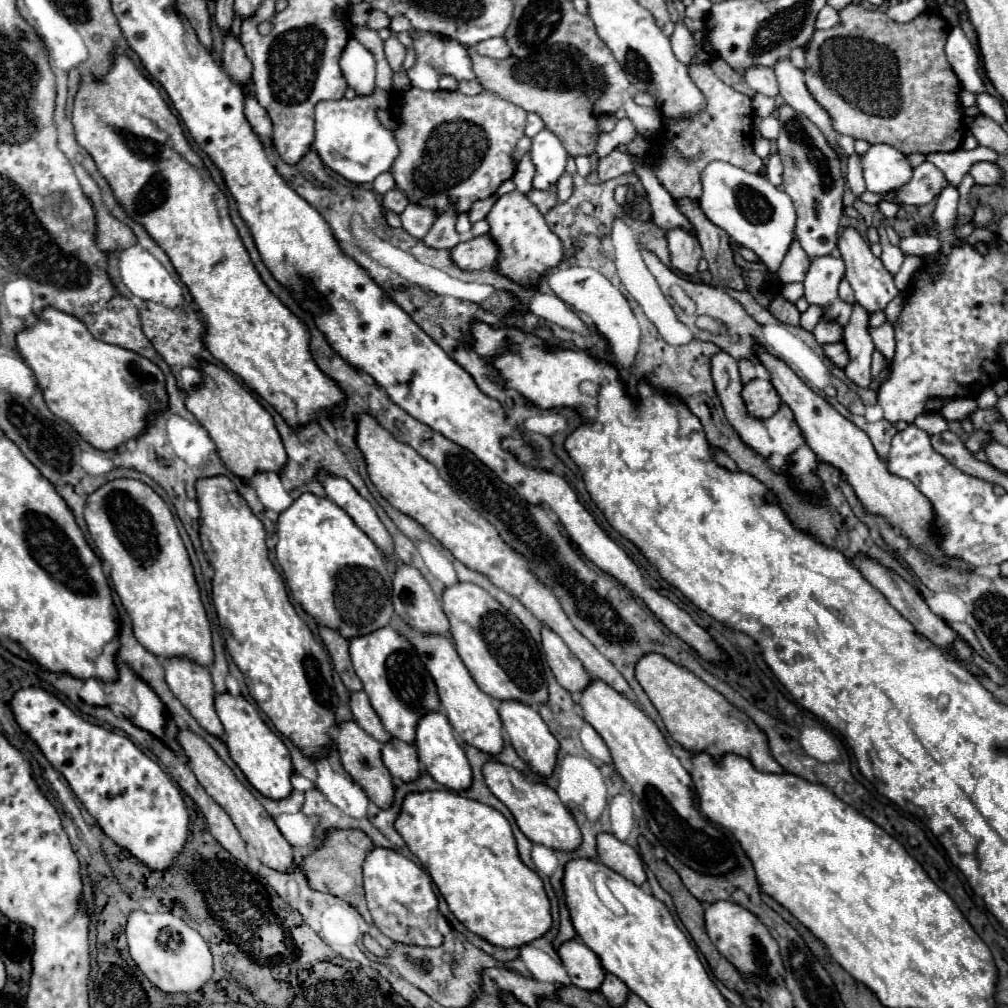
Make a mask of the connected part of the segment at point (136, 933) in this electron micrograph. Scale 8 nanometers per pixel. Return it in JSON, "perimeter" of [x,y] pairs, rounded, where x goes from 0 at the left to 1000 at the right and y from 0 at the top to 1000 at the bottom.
{"perimeter":[[[134,903],[124,919],[128,946],[136,960],[162,984],[193,984],[211,966],[211,950],[205,935],[195,923],[186,919],[170,905],[142,905]]]}

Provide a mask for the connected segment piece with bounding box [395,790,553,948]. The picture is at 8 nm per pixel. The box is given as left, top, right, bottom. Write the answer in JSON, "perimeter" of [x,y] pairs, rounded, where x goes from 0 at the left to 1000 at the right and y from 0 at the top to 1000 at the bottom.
{"perimeter":[[[447,784],[416,786],[404,788],[400,796],[400,806],[392,815],[392,821],[400,829],[406,843],[418,853],[422,863],[428,867],[438,889],[443,893],[445,903],[465,925],[477,929],[489,938],[517,940],[547,923],[547,895],[541,887],[539,873],[533,865],[529,865],[517,855],[507,817],[497,806]]]}

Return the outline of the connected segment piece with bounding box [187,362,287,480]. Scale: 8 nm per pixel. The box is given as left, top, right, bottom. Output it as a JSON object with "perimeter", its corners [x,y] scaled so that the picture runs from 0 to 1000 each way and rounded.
{"perimeter":[[[201,359],[199,371],[203,381],[188,391],[186,405],[207,429],[225,466],[241,476],[249,476],[255,468],[279,468],[285,460],[285,448],[269,411],[225,367]]]}

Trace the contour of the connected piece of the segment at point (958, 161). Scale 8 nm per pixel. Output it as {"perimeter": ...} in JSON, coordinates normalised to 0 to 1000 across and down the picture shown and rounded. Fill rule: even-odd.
{"perimeter":[[[971,145],[967,149],[947,149],[947,151],[926,151],[920,155],[922,161],[926,161],[932,169],[938,171],[939,179],[943,179],[945,185],[951,185],[953,177],[963,169],[967,161],[988,161],[990,153],[982,147]]]}

